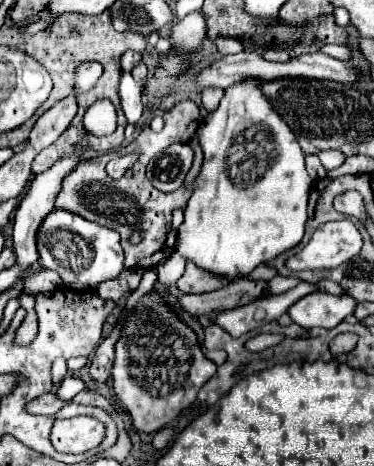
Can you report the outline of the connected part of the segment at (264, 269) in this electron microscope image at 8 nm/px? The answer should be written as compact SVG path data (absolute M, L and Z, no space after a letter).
M263 264L257 266L257 268L249 274L249 278L253 278L253 280L271 280L271 278L275 278L275 276L277 276L275 268L269 268L269 266Z

